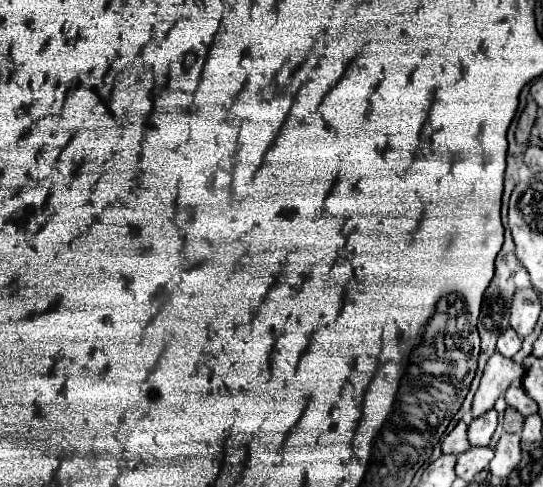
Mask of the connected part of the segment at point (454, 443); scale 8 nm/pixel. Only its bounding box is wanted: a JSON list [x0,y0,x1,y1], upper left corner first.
[443,421,471,455]

